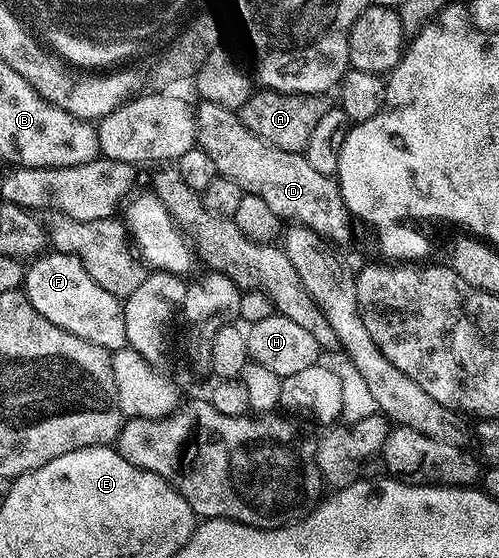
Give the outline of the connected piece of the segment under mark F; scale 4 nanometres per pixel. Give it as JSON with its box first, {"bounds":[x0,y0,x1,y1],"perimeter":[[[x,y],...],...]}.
{"bounds":[24,250,127,354],"perimeter":[[[53,250],[39,255],[27,267],[24,291],[28,302],[32,302],[52,326],[60,326],[60,330],[68,330],[68,334],[96,342],[96,346],[107,348],[111,354],[127,347],[123,301],[108,294],[108,290],[84,270],[80,258]]]}

